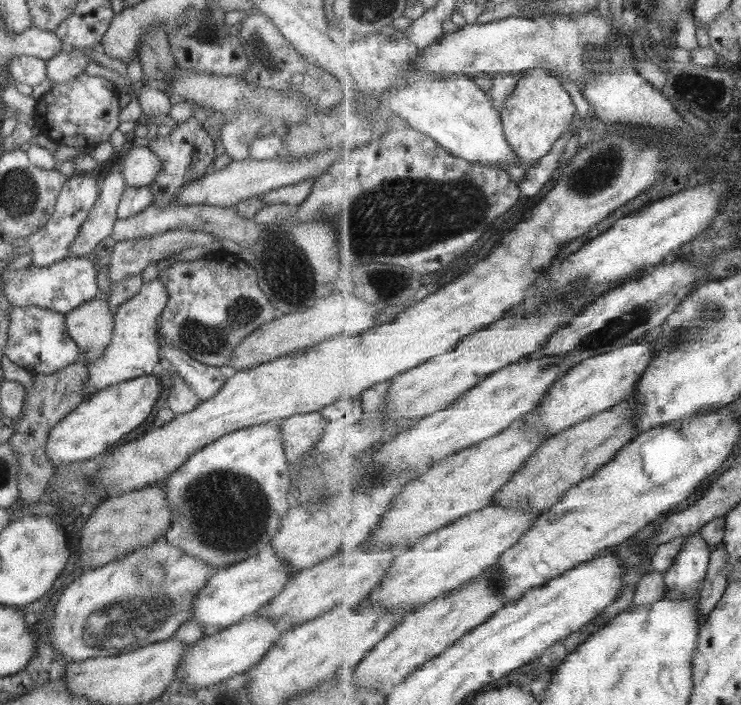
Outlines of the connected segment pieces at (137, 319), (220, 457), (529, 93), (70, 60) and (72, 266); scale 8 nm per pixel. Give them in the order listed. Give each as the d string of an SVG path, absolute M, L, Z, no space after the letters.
M158 279L143 283L140 289L138 294L117 306L113 319L111 343L105 349L103 356L87 364L88 388L83 391L85 398L109 384L139 376L151 376L158 370L161 358L159 343L157 343L158 319L169 295Z
M277 420L224 434L196 450L166 477L162 489L168 502L166 505L172 512L170 525L163 536L169 545L215 569L254 557L269 545L289 508L289 468L280 443Z
M537 67L532 68L533 70L525 70L521 74L521 77L518 80L518 85L515 87L515 90L506 98L506 103L504 106L504 109L502 110L501 118L504 122L504 131L506 134L506 137L508 138L508 141L510 142L510 145L512 146L512 149L514 150L514 153L518 156L518 162L519 164L531 168L533 165L536 164L537 161L540 161L541 158L543 158L546 154L549 154L549 151L553 148L553 145L556 144L556 142L567 132L571 126L576 125L577 123L573 123L573 118L575 118L575 104L573 104L573 98L571 98L571 94L561 86L561 82L555 78L555 76L552 76L549 74L549 71L545 70L545 67Z
M67 47L66 50L54 54L49 60L45 60L46 78L50 86L65 84L80 73L83 73L91 57L85 55L81 48Z
M86 255L75 258L63 258L47 267L30 267L7 272L2 277L2 292L9 306L37 306L43 310L51 310L65 314L96 298L99 294L95 280L95 266Z

